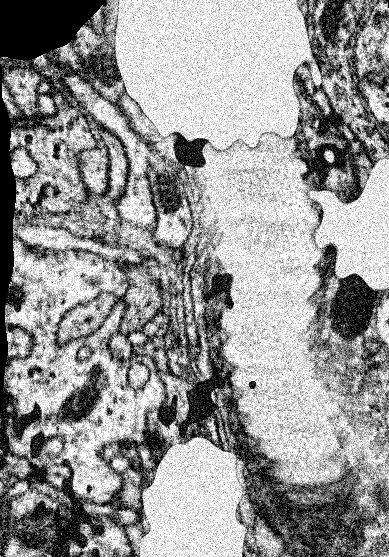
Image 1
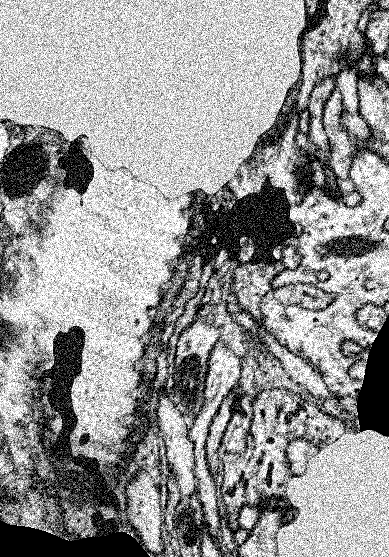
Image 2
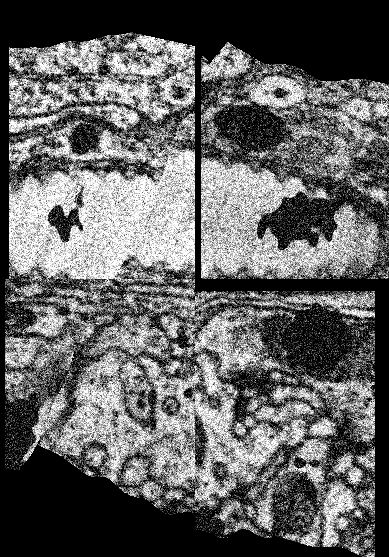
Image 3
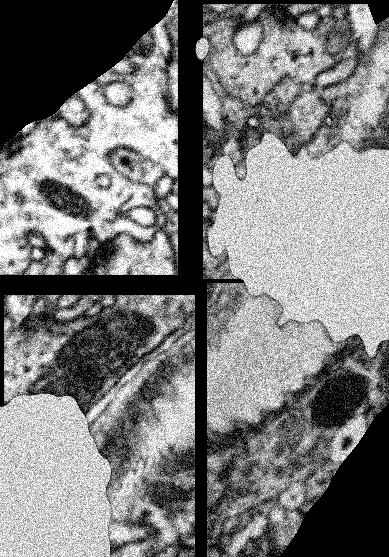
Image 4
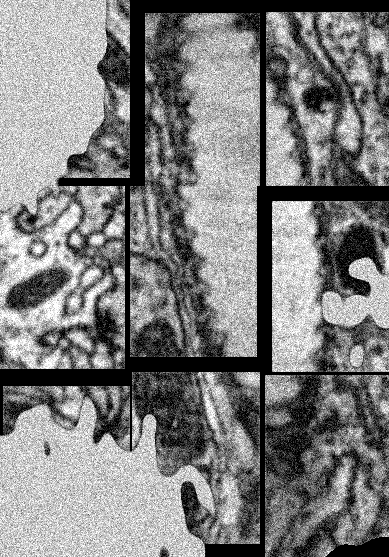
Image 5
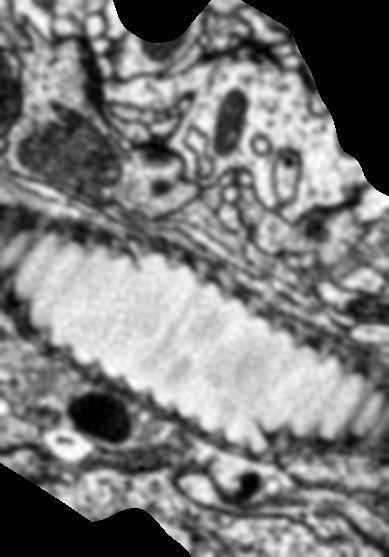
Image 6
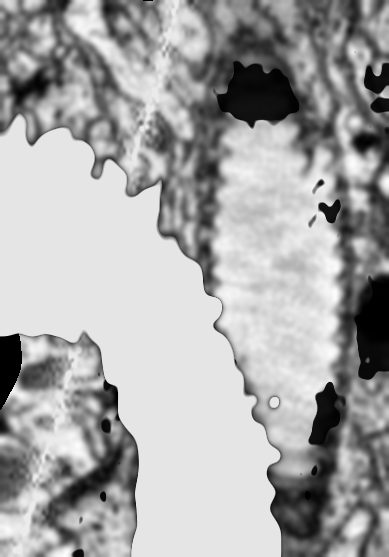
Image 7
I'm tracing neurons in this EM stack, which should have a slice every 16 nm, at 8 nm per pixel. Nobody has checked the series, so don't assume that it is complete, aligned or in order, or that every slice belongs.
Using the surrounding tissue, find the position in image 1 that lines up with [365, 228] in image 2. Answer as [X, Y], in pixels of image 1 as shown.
[78, 430]

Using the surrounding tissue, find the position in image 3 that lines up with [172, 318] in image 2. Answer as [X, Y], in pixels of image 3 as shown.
[77, 293]

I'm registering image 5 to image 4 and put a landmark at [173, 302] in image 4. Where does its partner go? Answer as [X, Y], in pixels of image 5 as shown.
[153, 289]

